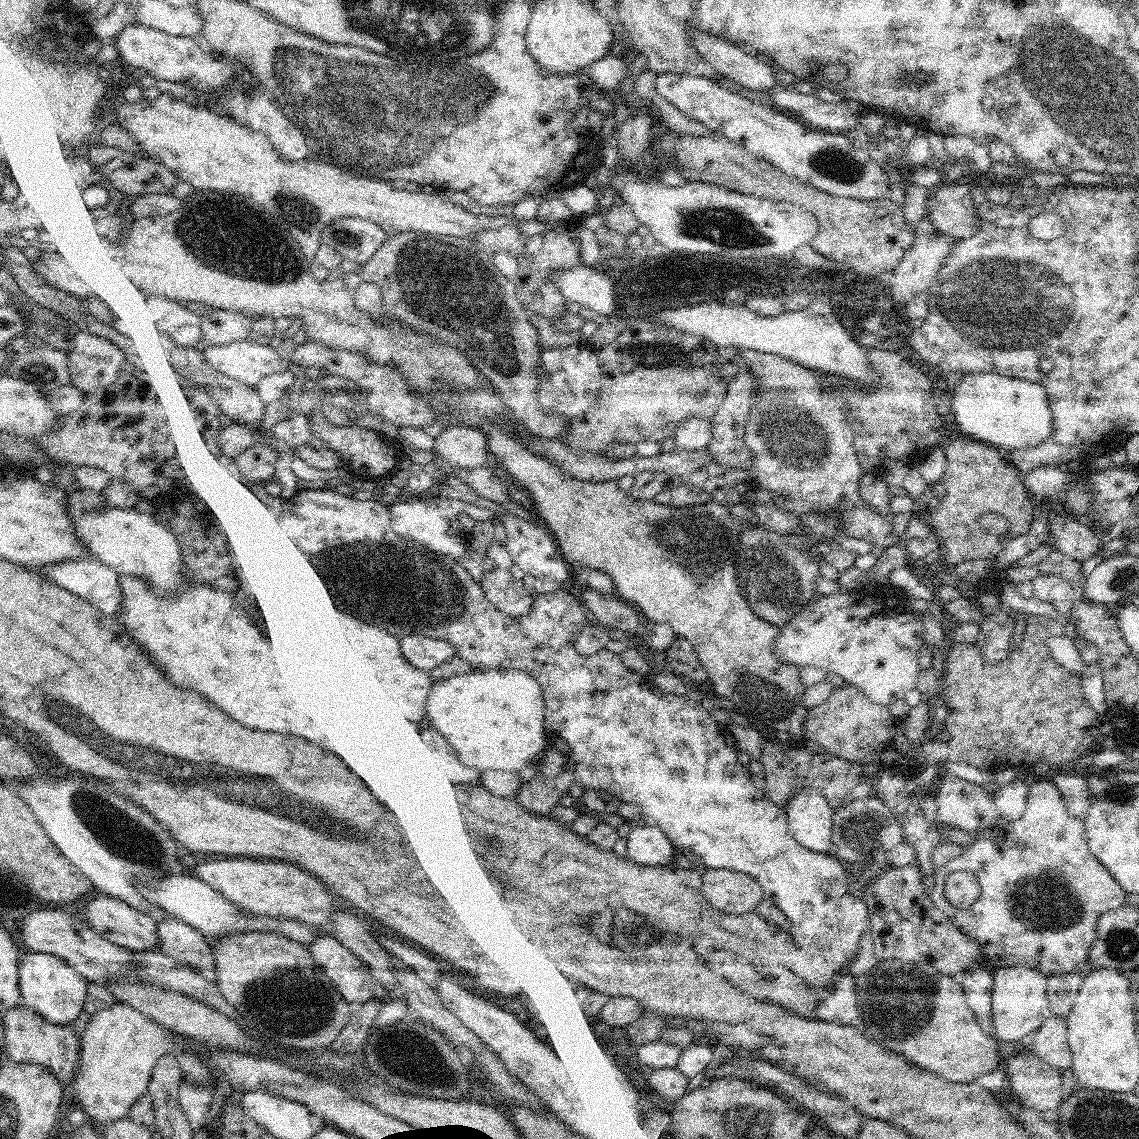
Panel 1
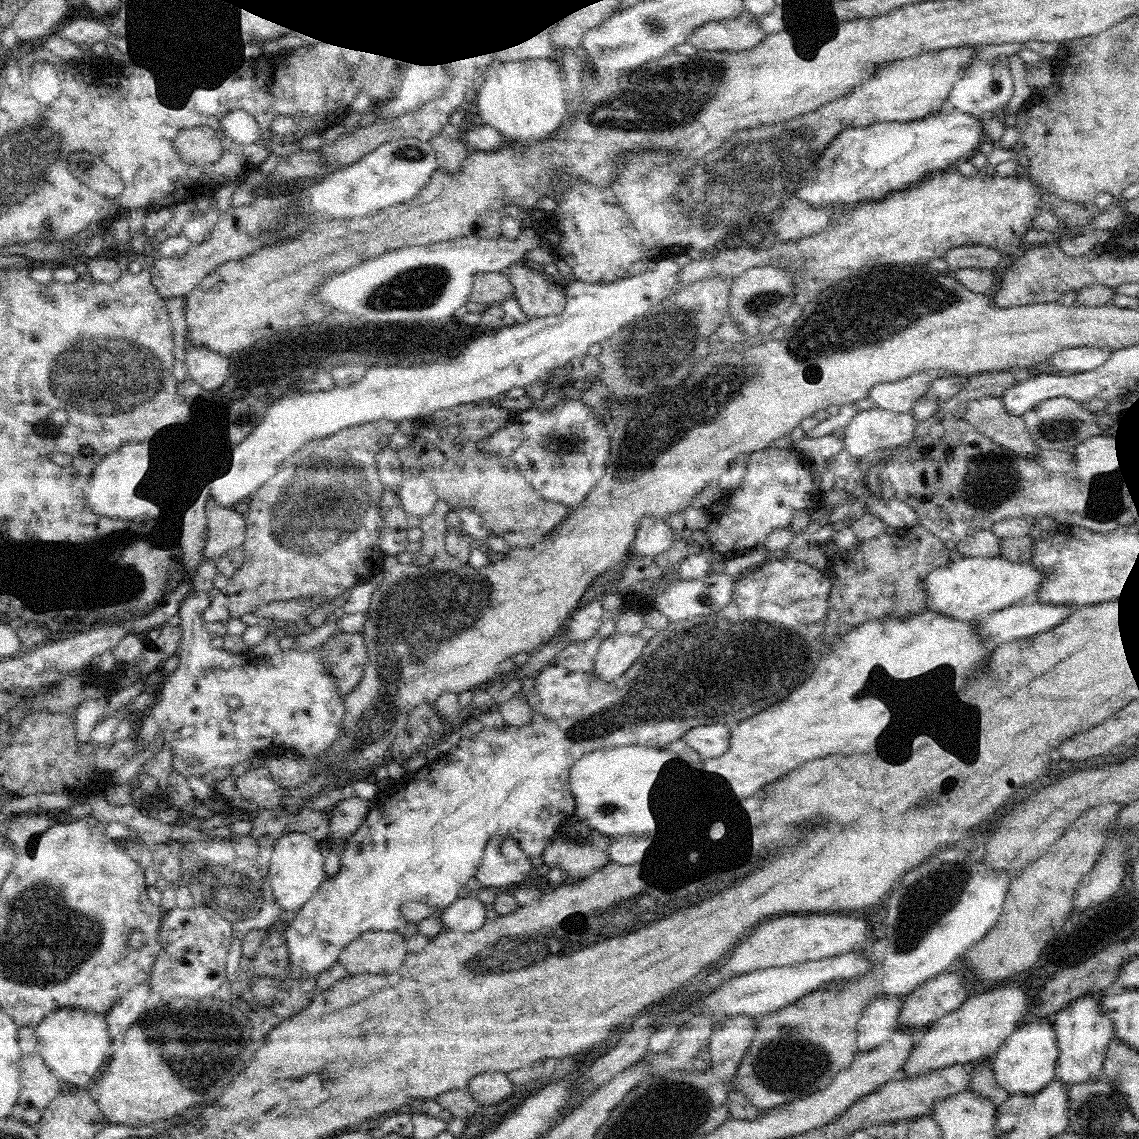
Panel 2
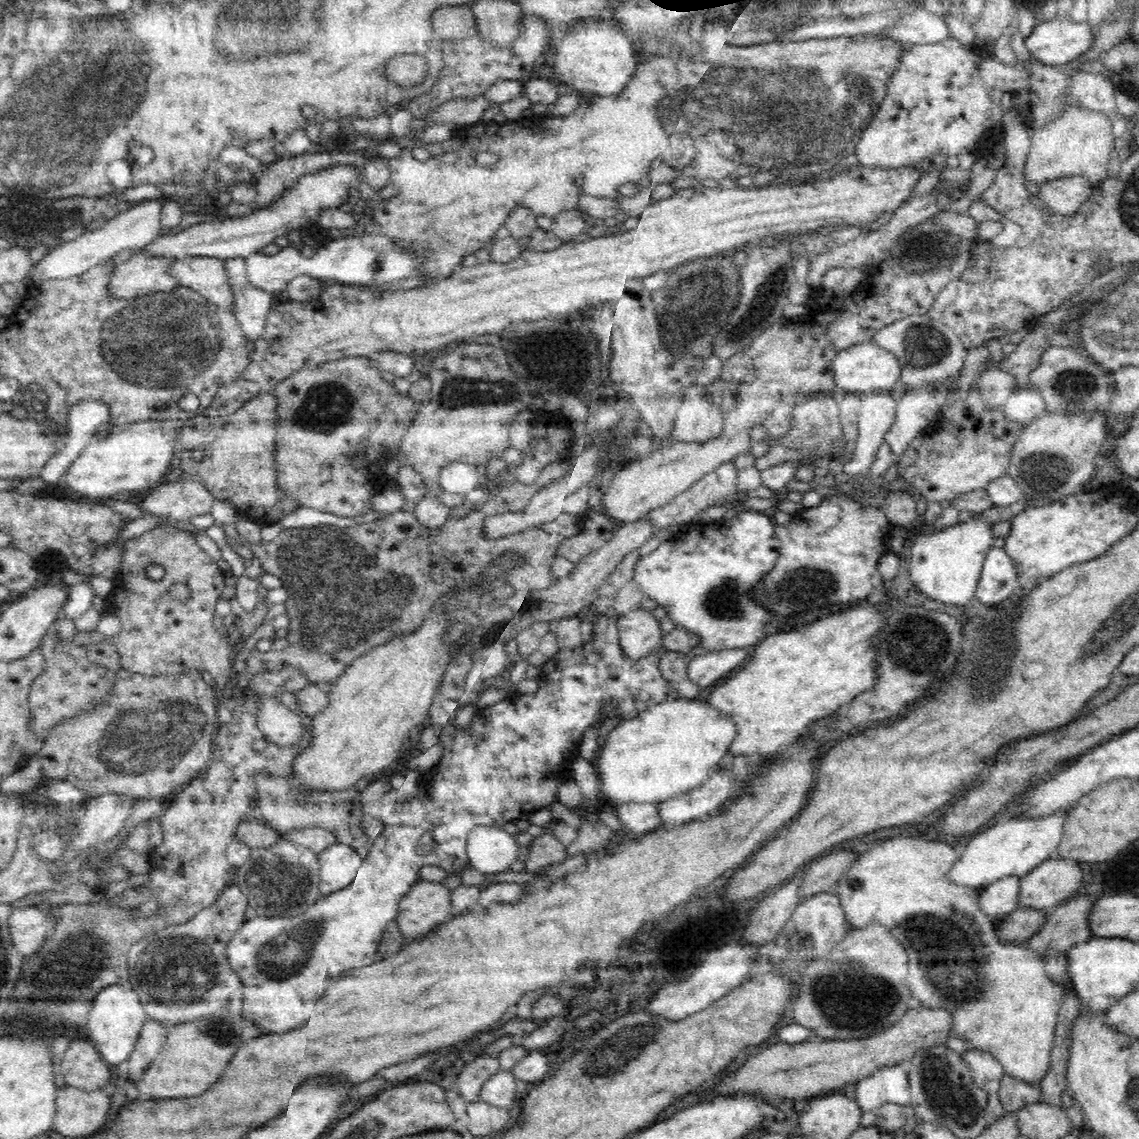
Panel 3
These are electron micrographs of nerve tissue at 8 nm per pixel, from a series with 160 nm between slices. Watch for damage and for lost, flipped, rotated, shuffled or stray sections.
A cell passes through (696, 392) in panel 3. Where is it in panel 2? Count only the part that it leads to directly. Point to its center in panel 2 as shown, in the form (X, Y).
(656, 536)

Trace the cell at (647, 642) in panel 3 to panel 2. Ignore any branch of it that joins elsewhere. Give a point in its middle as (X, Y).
(616, 656)

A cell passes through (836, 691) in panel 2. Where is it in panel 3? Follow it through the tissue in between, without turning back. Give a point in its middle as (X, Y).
(796, 679)

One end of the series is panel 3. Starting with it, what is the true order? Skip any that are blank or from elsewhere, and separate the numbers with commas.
3, 1, 2

